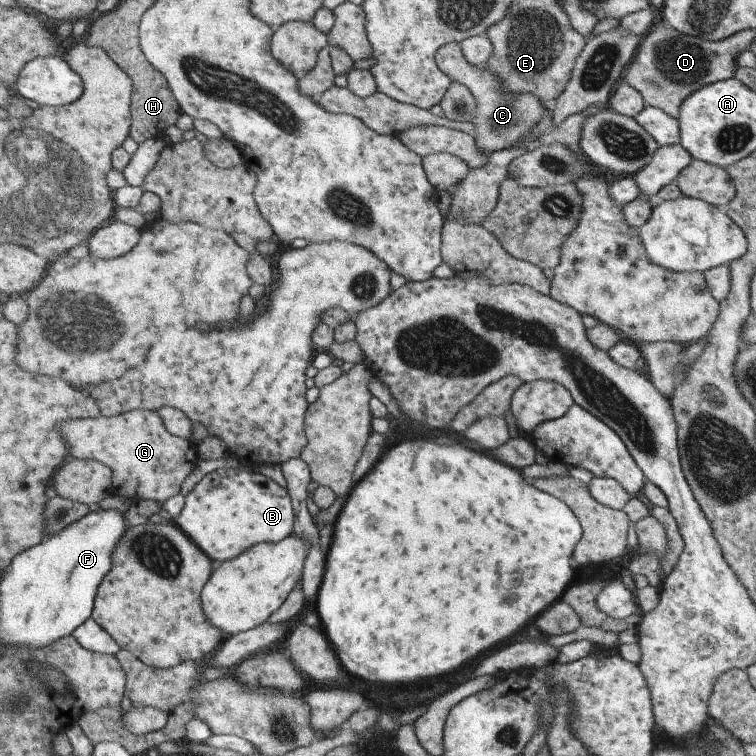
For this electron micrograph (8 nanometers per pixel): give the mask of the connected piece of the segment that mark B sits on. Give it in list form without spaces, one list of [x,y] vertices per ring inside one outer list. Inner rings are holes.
[[[219,468],[205,475],[186,496],[184,506],[174,522],[198,543],[201,550],[204,550],[212,560],[219,560],[222,563],[237,558],[257,543],[276,543],[293,535],[296,511],[292,495],[280,477],[249,470]]]

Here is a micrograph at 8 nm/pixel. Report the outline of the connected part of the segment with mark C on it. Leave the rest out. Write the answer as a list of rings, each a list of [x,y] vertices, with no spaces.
[[[449,43],[442,46],[436,54],[439,68],[448,74],[453,81],[469,87],[477,101],[477,114],[471,124],[476,126],[477,146],[485,155],[497,151],[513,149],[526,137],[529,137],[536,126],[544,120],[550,106],[544,106],[535,93],[510,93],[497,73],[483,67],[474,68],[472,62],[464,55],[461,43]]]

